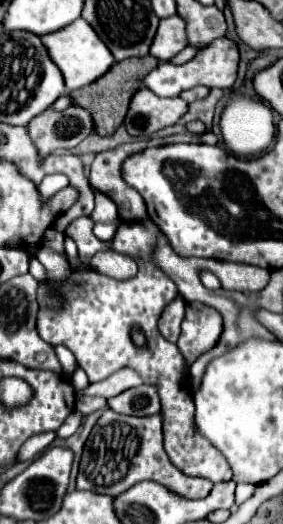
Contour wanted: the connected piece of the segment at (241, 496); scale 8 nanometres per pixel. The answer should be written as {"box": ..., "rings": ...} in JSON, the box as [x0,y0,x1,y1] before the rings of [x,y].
{"box":[236,483,254,505],"rings":[[[238,483],[236,485],[236,505],[242,505],[252,495],[254,495],[254,485],[250,485],[250,483]]]}

